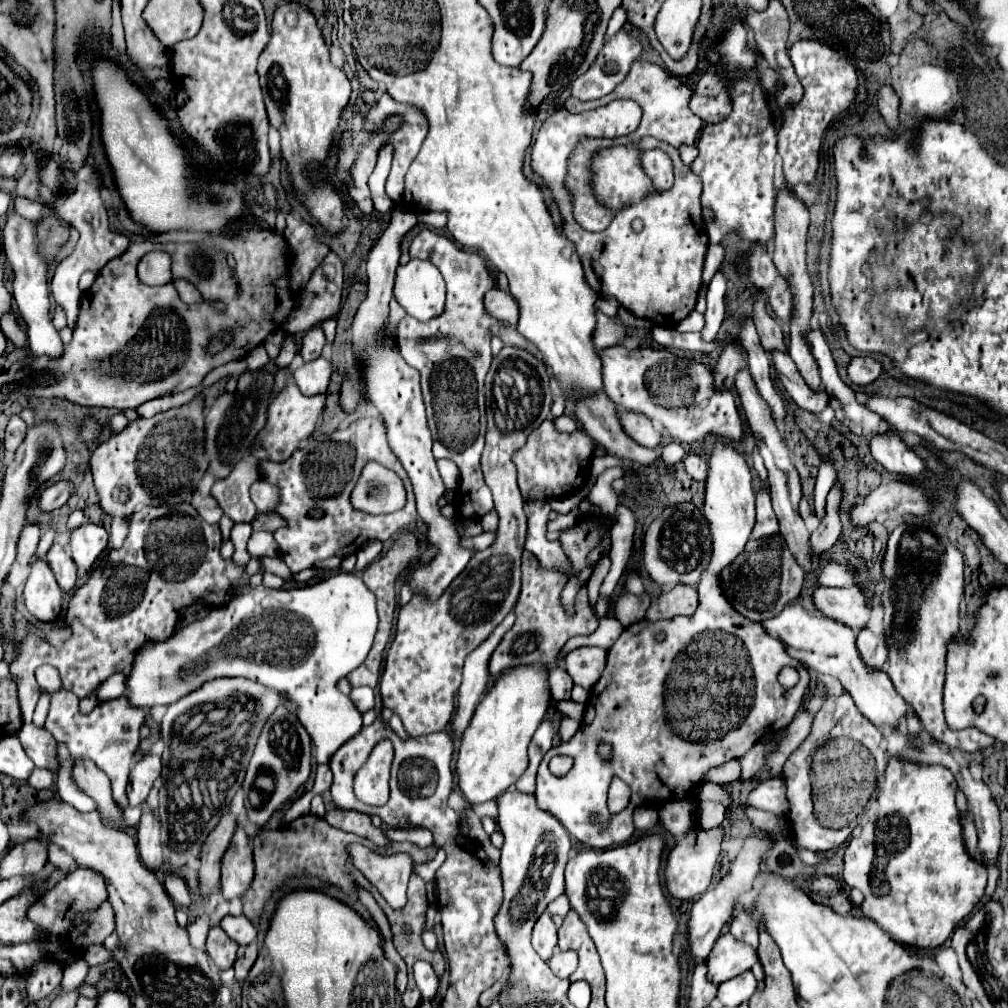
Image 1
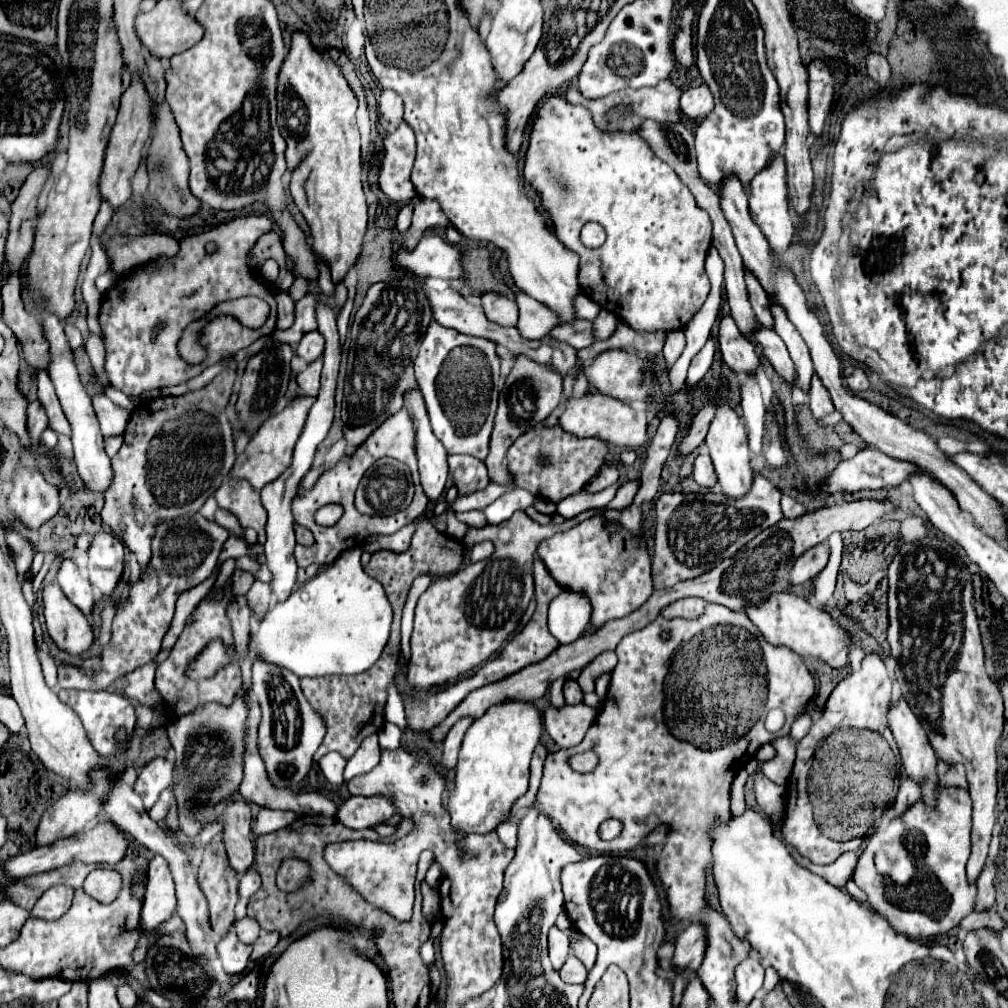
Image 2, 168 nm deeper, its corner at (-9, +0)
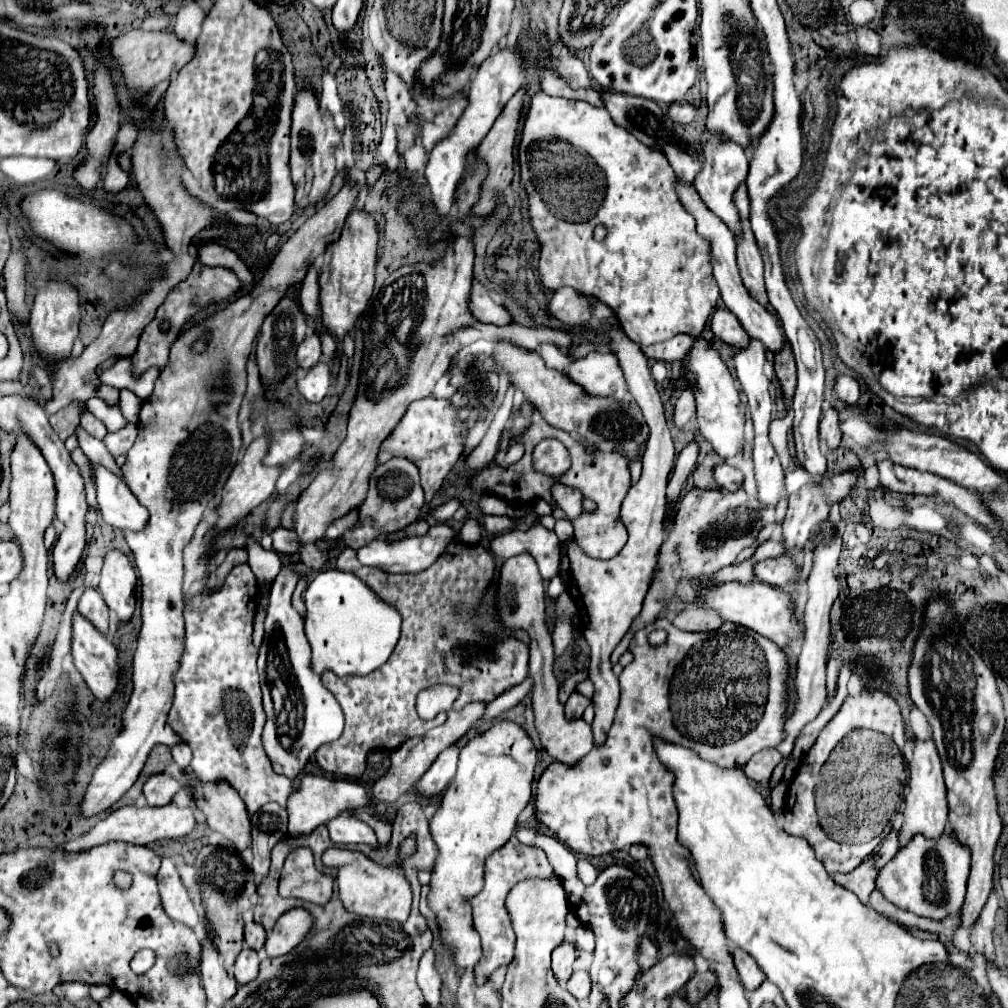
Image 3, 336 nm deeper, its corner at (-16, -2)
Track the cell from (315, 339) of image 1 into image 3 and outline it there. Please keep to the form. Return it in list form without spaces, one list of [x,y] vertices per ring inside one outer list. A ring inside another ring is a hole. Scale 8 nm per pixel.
[[[308,335],[300,345],[298,345],[298,353],[296,353],[298,365],[302,369],[310,369],[312,365],[316,365],[322,359],[322,345],[320,339],[316,335]]]

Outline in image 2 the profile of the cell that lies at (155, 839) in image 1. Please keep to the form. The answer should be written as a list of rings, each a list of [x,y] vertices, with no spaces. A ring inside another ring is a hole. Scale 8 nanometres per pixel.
[[[155,855],[151,859],[147,875],[149,881],[147,881],[147,891],[141,911],[141,925],[143,929],[153,931],[175,915],[177,899],[175,899],[175,885],[171,871],[161,855]]]

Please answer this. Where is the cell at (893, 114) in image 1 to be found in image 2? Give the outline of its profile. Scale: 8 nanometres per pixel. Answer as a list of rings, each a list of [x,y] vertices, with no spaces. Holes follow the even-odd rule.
[[[869,53],[867,55],[867,73],[879,85],[887,85],[889,77],[891,77],[891,69],[889,69],[887,59],[879,53]]]

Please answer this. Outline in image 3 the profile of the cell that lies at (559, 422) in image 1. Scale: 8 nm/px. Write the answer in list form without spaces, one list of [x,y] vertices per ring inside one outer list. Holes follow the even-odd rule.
[[[517,442],[512,445],[506,454],[499,452],[495,455],[494,461],[503,467],[508,467],[511,464],[519,461],[524,454],[524,445],[521,442]]]

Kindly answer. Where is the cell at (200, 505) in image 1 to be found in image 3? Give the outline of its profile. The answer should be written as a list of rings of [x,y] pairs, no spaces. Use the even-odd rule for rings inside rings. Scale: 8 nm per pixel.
[[[248,535],[246,549],[248,549],[248,565],[252,567],[252,571],[256,575],[256,581],[260,585],[262,593],[266,595],[270,585],[272,585],[272,581],[276,579],[276,575],[280,571],[280,565],[282,565],[280,555],[276,551],[272,551],[272,549],[270,551],[262,549],[258,539],[252,537],[252,535]]]

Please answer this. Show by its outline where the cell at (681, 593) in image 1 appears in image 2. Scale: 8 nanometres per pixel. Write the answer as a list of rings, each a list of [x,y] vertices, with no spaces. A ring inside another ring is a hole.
[[[687,597],[687,599],[679,599],[671,605],[667,605],[661,615],[665,615],[665,619],[675,619],[675,617],[697,619],[697,617],[703,615],[703,611],[705,611],[705,601],[703,599]]]

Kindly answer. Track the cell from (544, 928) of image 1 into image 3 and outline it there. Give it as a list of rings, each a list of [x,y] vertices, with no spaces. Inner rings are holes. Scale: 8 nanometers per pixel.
[[[564,941],[562,945],[558,945],[554,951],[552,951],[552,971],[556,973],[560,985],[564,985],[570,975],[572,975],[572,963],[574,963],[576,955],[574,955],[574,947]]]

